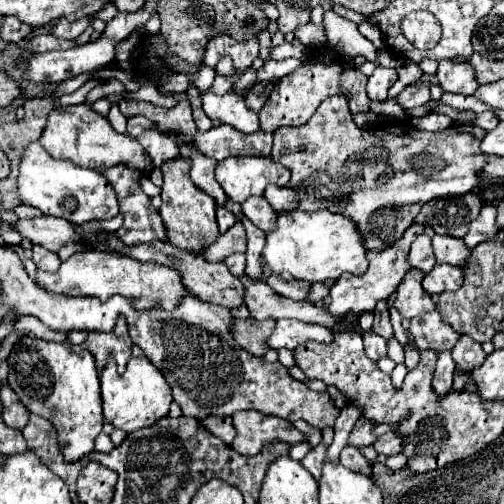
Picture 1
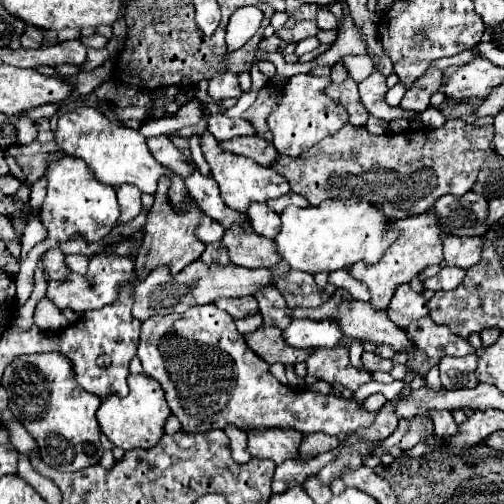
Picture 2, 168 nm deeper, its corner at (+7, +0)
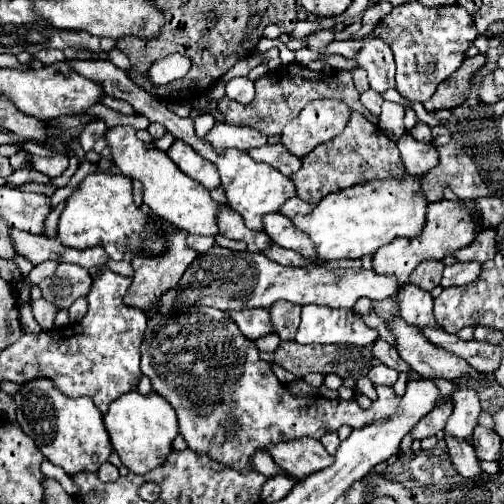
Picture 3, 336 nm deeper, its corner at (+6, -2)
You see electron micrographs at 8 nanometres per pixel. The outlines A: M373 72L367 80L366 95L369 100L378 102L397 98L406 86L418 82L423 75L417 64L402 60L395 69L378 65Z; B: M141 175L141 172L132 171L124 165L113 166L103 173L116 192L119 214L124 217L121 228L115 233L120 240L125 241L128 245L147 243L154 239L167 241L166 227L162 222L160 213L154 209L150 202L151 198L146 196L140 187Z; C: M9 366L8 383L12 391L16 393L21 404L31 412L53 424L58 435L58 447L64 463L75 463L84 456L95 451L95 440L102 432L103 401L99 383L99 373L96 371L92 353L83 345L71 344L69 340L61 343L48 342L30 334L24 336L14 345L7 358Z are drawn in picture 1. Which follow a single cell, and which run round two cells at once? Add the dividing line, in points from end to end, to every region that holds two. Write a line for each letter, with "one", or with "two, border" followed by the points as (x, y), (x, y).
A: two, border (395, 68), (398, 77), (387, 91), (387, 98)
B: one
C: one

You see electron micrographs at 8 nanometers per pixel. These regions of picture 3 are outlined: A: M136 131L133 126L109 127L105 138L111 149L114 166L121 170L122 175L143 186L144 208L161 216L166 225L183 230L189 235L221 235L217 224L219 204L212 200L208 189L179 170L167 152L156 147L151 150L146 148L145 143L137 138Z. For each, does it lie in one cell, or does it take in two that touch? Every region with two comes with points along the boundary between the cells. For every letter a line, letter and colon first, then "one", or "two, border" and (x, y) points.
A: one

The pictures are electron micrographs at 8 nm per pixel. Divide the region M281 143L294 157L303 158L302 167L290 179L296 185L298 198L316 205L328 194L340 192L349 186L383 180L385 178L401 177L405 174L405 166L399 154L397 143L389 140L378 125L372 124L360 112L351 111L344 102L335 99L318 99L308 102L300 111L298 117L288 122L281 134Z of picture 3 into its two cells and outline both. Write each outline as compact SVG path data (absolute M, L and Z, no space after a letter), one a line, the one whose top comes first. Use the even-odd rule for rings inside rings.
M335 99L308 102L298 117L288 122L281 134L281 143L294 157L305 158L318 145L343 132L351 118L347 104Z
M351 111L351 118L345 130L306 154L302 167L289 178L296 185L298 198L316 205L328 194L340 192L349 186L369 180L401 177L404 174L405 166L397 143L389 140L384 131L368 121L365 115Z

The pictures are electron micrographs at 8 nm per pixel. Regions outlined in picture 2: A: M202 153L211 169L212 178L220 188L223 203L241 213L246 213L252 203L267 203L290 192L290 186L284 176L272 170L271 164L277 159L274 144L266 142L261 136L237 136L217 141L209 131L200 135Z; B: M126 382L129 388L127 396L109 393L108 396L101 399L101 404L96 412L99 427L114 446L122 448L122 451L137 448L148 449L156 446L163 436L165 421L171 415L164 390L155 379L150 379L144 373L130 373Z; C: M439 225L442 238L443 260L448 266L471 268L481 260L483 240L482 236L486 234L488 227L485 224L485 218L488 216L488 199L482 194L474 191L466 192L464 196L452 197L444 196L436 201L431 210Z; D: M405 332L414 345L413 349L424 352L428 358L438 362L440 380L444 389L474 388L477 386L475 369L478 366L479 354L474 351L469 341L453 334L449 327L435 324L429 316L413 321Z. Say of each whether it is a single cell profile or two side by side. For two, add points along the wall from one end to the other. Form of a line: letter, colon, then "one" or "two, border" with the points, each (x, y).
A: two, border (218, 141), (217, 144), (225, 151), (245, 155), (259, 163), (270, 166)
B: one
C: two, border (444, 236), (478, 235), (481, 237)
D: two, border (474, 352), (460, 356), (444, 355), (437, 361)

